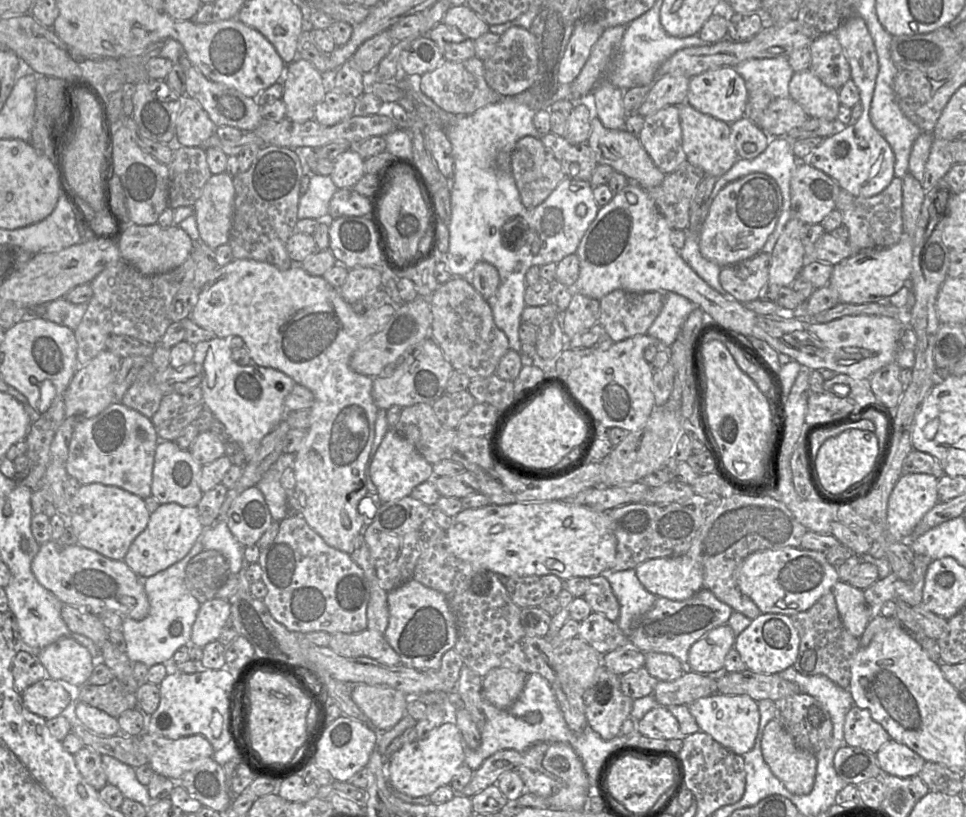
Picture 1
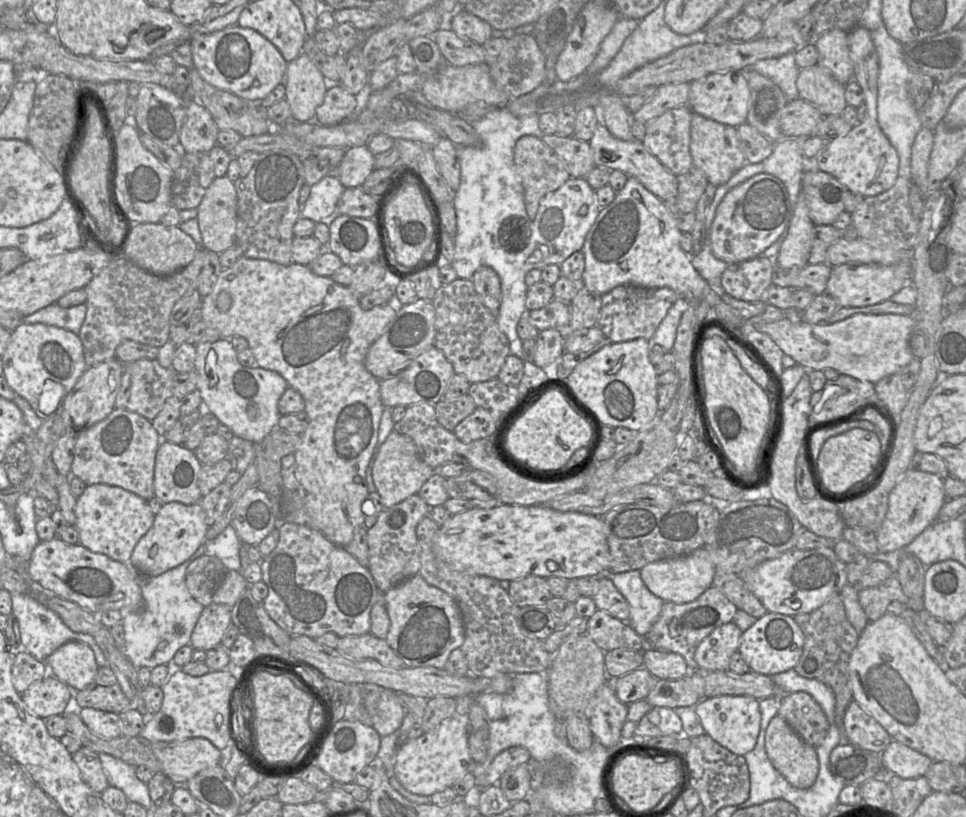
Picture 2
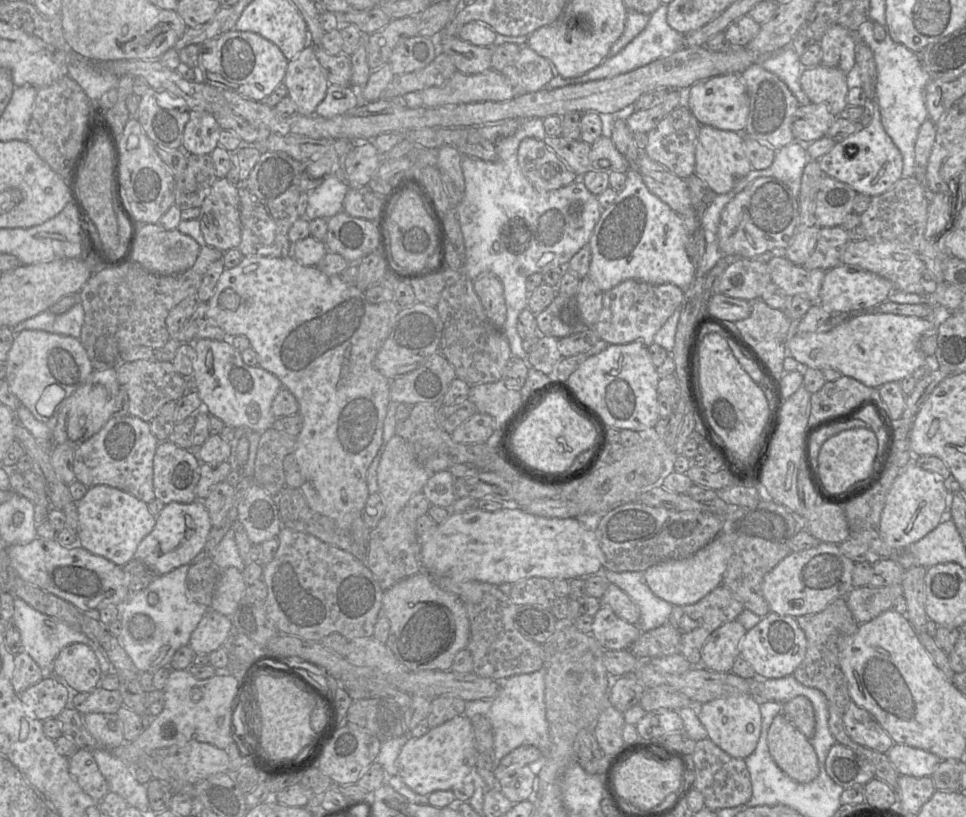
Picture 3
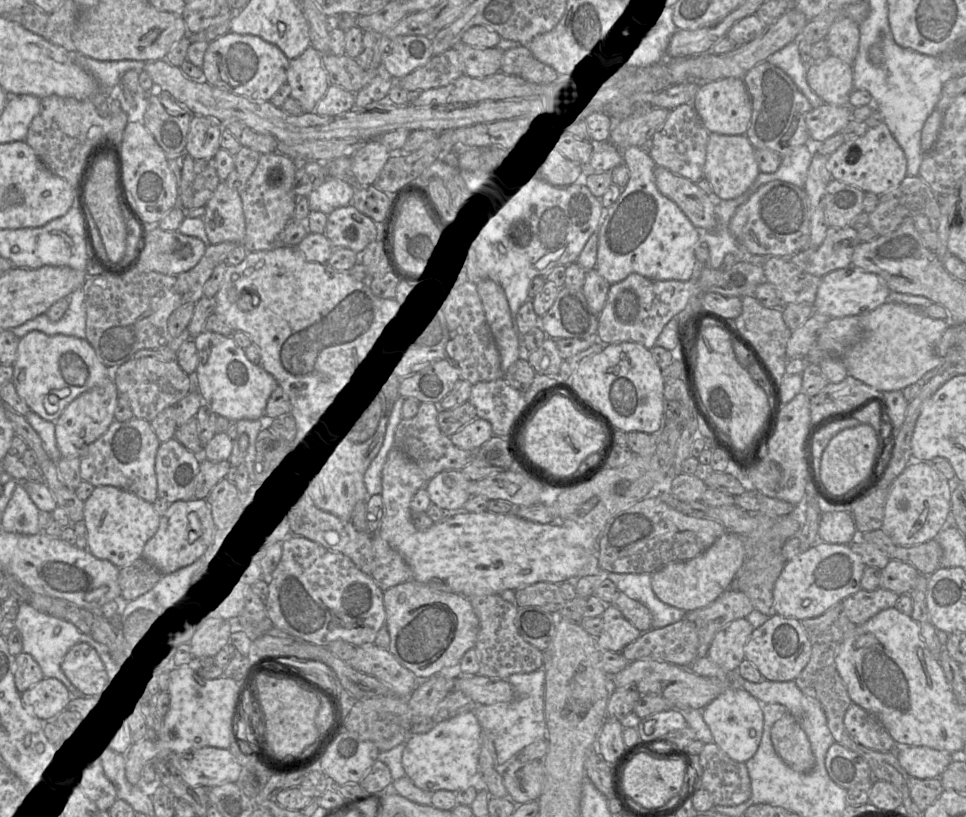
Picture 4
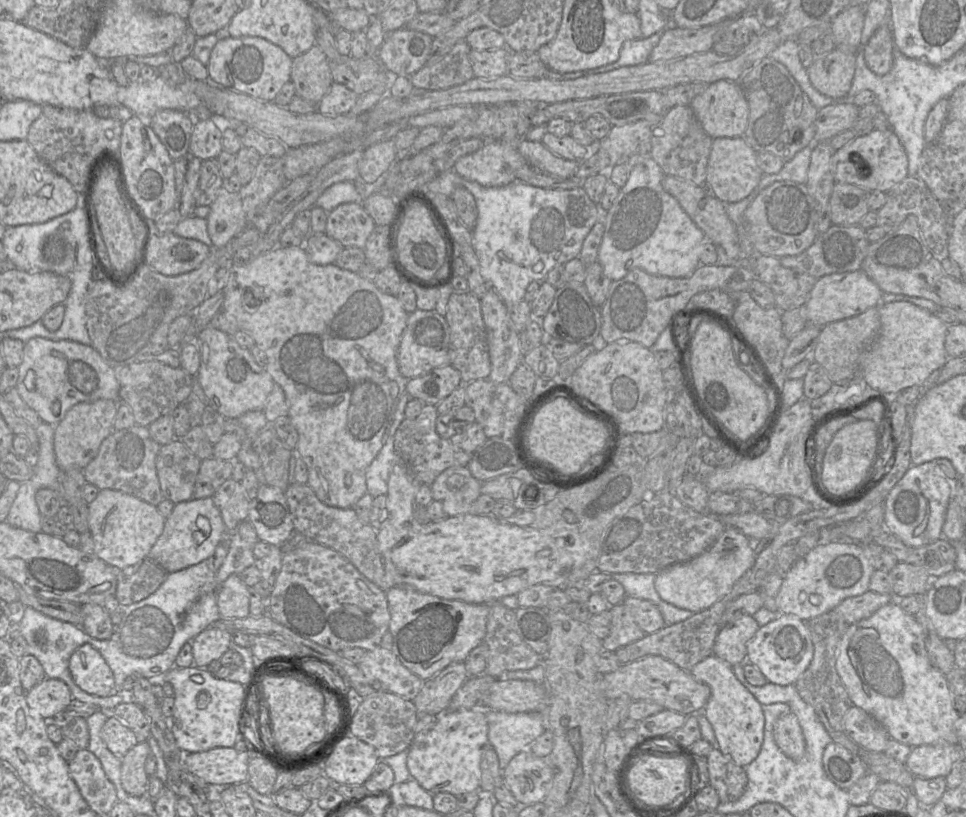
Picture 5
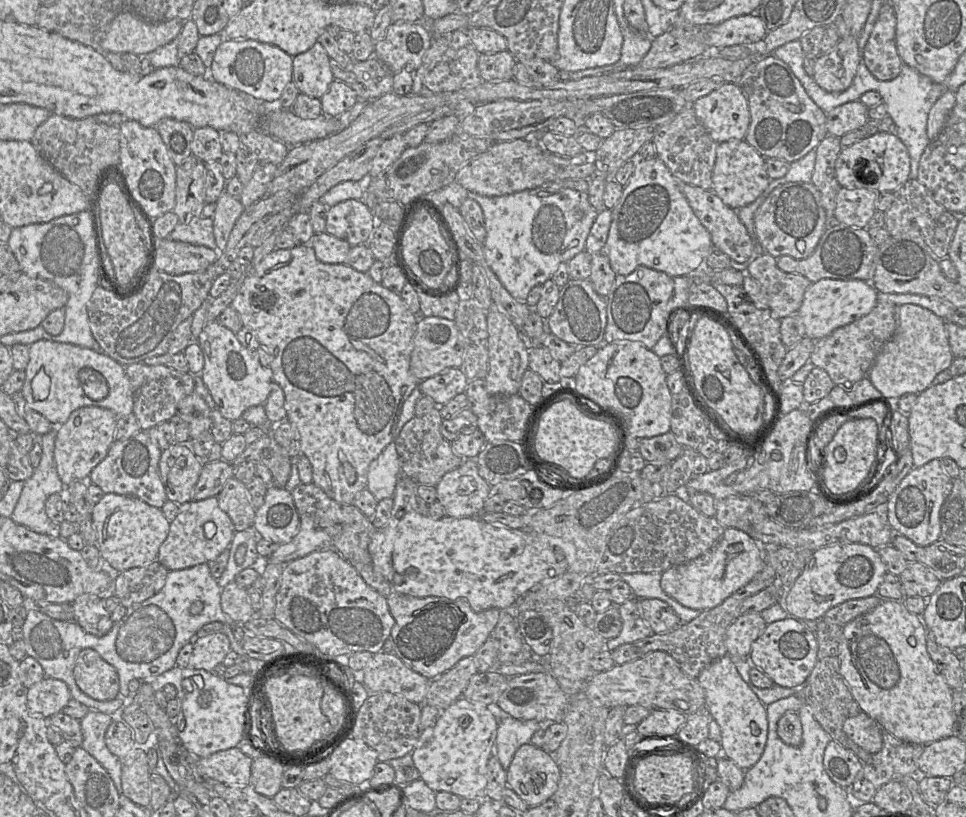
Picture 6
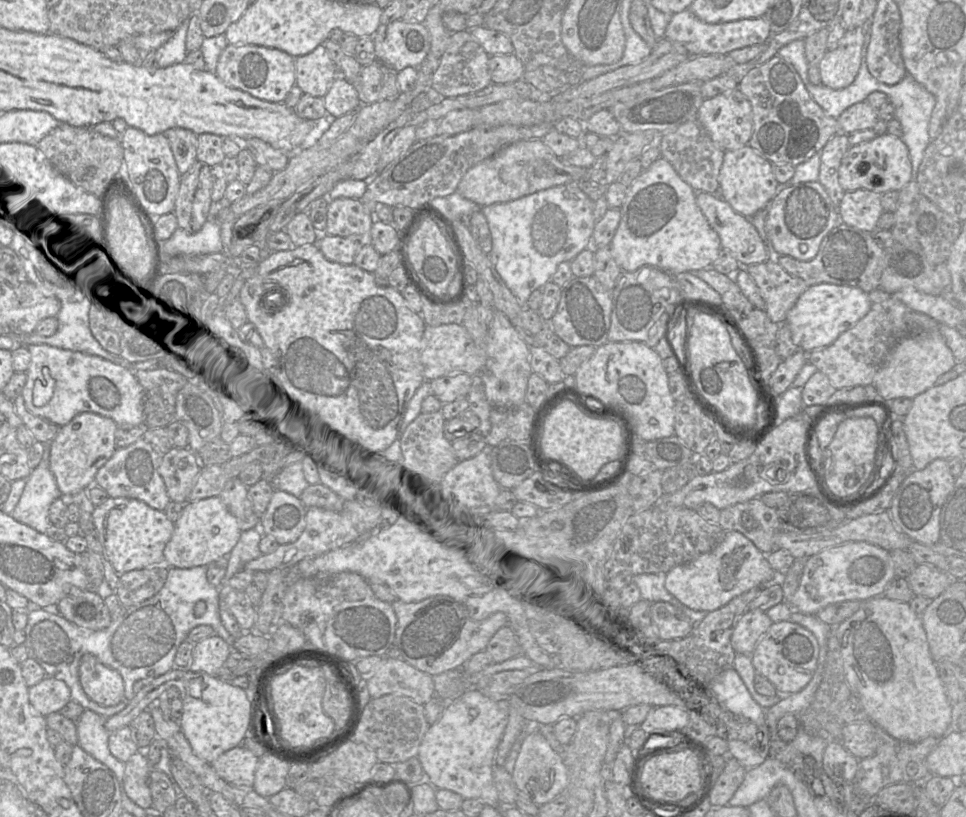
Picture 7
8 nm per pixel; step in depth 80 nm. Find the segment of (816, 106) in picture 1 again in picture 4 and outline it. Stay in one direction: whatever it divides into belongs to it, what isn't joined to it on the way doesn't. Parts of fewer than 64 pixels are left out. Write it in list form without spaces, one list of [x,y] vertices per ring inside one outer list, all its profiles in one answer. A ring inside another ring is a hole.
[[[833,55],[809,64],[806,67],[806,80],[825,104],[833,106],[848,105],[854,90],[852,65]]]

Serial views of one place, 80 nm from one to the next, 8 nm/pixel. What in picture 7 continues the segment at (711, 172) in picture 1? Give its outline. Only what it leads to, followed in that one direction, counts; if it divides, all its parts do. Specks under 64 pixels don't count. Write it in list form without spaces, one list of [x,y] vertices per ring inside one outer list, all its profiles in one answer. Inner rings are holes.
[[[748,144],[739,149],[724,152],[718,181],[724,200],[745,217],[752,217],[766,208],[777,194],[779,184],[773,172],[773,164]]]

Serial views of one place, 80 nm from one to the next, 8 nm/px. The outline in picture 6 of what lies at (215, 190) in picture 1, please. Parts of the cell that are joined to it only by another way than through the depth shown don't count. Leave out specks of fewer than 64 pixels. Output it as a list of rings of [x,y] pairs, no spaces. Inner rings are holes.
[[[225,191],[215,202],[216,208],[213,220],[213,233],[217,250],[225,249],[230,233],[237,221],[243,213],[243,207],[239,197],[233,197]]]

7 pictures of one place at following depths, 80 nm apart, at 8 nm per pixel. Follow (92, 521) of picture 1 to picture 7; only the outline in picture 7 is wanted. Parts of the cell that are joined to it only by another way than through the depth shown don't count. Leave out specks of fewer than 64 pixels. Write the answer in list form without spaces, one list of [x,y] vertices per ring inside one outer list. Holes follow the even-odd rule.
[[[108,497],[95,507],[93,521],[105,557],[119,576],[151,565],[165,564],[164,549],[172,536],[174,523],[164,511],[154,509],[139,499]]]

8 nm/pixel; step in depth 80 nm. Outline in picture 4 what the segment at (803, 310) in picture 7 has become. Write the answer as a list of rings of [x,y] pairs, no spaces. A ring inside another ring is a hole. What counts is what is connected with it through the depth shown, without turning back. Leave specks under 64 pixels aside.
[[[850,265],[831,271],[821,278],[813,308],[815,312],[826,315],[830,319],[860,315],[884,304],[890,292],[880,277]]]

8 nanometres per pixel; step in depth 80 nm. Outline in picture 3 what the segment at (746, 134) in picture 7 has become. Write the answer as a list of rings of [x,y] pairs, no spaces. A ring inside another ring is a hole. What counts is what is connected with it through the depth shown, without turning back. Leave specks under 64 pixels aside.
[[[724,74],[696,82],[688,89],[688,108],[700,125],[744,133],[749,114],[749,97],[738,74]]]

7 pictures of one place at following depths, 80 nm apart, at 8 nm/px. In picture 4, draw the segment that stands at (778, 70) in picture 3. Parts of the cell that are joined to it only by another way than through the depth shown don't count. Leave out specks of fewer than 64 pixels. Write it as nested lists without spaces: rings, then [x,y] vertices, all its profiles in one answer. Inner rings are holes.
[[[796,41],[788,43],[780,50],[771,54],[766,61],[782,69],[793,80],[812,108],[819,107],[824,103],[807,83],[807,66],[803,64],[800,58]]]

